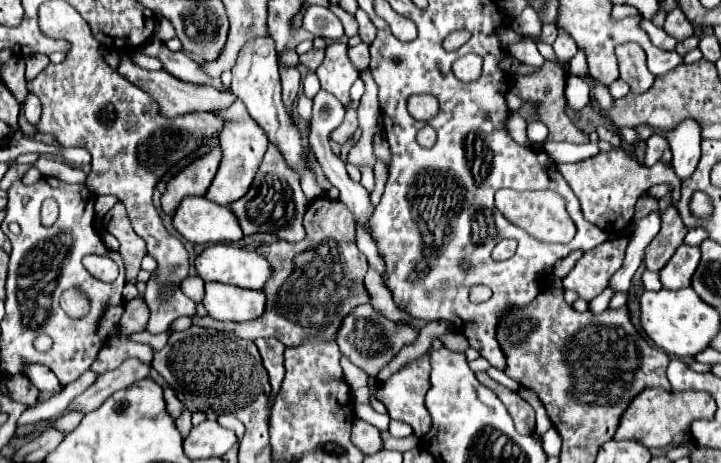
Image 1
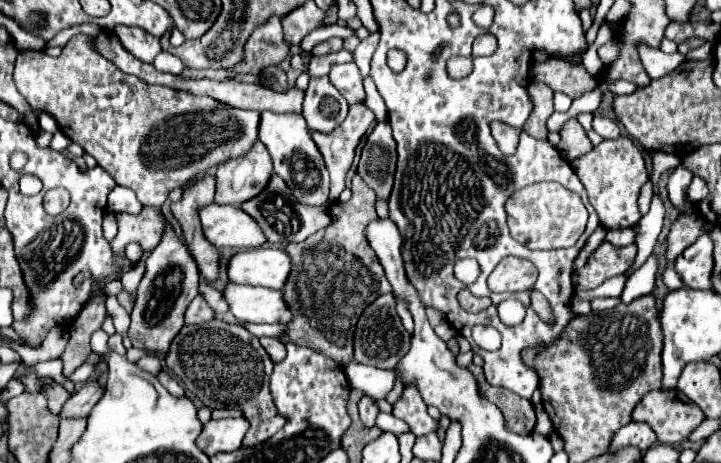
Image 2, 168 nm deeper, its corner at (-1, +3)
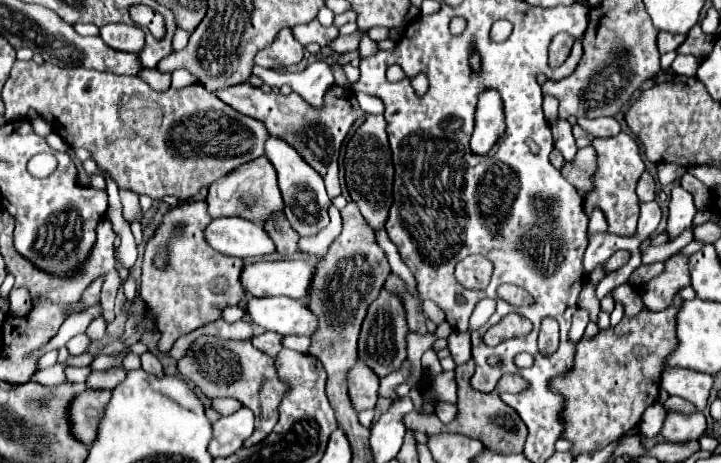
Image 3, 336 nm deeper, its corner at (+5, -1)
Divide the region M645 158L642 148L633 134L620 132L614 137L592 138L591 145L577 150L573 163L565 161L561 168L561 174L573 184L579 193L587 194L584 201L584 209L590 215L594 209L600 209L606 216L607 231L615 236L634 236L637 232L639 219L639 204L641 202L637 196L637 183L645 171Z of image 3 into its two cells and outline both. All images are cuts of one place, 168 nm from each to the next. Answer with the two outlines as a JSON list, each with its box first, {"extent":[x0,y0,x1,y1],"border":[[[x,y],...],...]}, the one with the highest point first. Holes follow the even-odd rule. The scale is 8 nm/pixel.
[{"extent":[584,132,645,236],"border":[[[620,132],[614,137],[595,137],[592,138],[591,146],[594,147],[597,155],[598,168],[593,176],[594,189],[587,192],[584,201],[584,209],[587,215],[590,215],[594,209],[600,209],[606,216],[607,231],[615,236],[634,236],[637,232],[639,219],[639,204],[641,202],[637,196],[637,183],[645,171],[645,158],[642,154],[642,148],[633,134]]]},{"extent":[561,145,598,194],"border":[[[591,145],[577,150],[573,163],[565,161],[561,174],[573,184],[579,193],[587,194],[594,189],[593,176],[598,168],[597,155]]]}]

